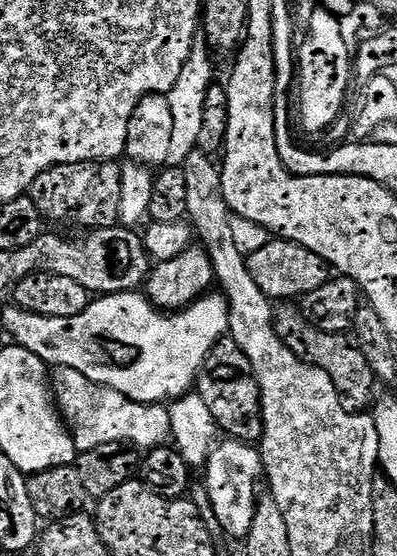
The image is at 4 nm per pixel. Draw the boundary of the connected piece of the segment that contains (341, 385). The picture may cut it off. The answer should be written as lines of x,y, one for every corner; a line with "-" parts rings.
297,305
278,306
273,316
273,324
284,343
289,340
289,327
305,327
305,335
293,335
293,344
290,349
296,351
312,367
323,369
323,373
331,377
335,389
341,395
341,403
348,411
357,413
370,406
374,398
373,383
375,384
372,366
348,334
336,335
315,329
307,320
302,319
300,306

